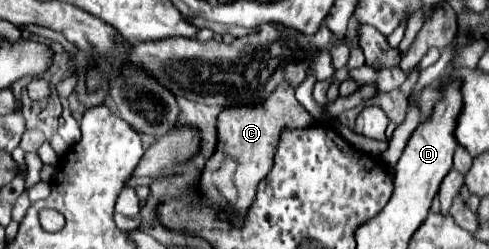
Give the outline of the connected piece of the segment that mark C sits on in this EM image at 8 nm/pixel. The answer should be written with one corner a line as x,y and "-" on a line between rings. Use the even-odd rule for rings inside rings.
287,81
277,85
277,89
265,101
255,103
253,107
249,105
223,107
223,111
217,115
217,147
215,153
207,159
205,171
201,175
201,189
207,201
217,207
245,215
247,207
255,199
259,179
263,179
273,165
273,155
277,151
281,129
283,127
305,129
309,127
309,123
313,123
313,117
295,99
295,89

